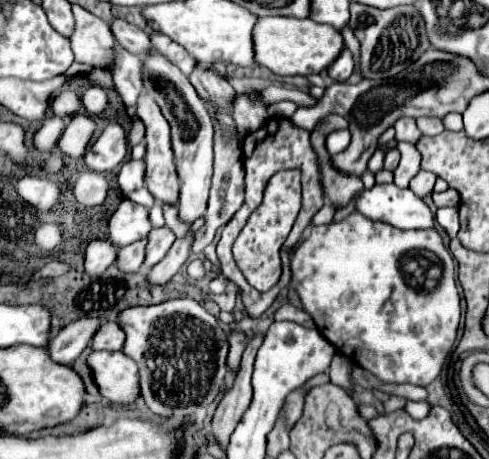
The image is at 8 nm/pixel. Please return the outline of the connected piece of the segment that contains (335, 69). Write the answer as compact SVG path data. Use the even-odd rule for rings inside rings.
M344 50L344 52L338 56L338 60L328 68L330 78L336 80L336 82L346 82L352 72L354 72L354 64L350 62L350 52L348 52L348 50Z

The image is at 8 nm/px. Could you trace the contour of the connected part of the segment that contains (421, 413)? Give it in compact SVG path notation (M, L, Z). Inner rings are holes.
M408 402L406 404L406 412L414 418L414 420L422 420L430 414L430 404L428 402Z

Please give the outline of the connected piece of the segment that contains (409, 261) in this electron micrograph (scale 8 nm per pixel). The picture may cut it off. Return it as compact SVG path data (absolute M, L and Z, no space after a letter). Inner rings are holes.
M358 210L348 214L340 222L330 222L322 226L312 226L310 236L298 244L298 248L292 254L290 260L290 288L296 292L296 296L302 302L302 310L312 316L318 330L324 334L324 338L344 356L348 356L352 362L362 366L364 370L372 372L380 382L384 384L414 384L414 386L428 386L434 382L442 368L452 354L452 348L456 346L458 336L458 324L460 324L460 296L456 288L456 268L454 268L454 256L446 250L442 244L442 238L436 230L398 230L394 226L388 226L384 222L372 222Z

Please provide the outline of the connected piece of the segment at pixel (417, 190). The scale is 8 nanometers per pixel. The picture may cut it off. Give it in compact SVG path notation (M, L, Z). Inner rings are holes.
M420 170L420 172L412 178L410 188L412 188L414 194L418 194L418 196L422 198L422 196L426 196L426 194L432 192L434 182L436 182L436 174L432 174L432 172L428 172L428 170Z

